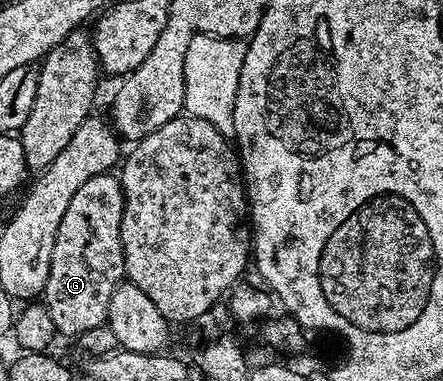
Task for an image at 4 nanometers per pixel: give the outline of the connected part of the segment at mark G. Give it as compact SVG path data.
M114 173L97 175L92 177L92 181L84 181L84 185L76 189L76 197L68 201L68 209L56 233L56 245L52 249L52 265L48 269L48 281L44 292L46 312L52 317L52 325L59 336L76 337L84 333L84 329L96 329L106 323L112 293L116 293L116 289L124 282L126 273L120 237L120 221L123 217L122 181Z

